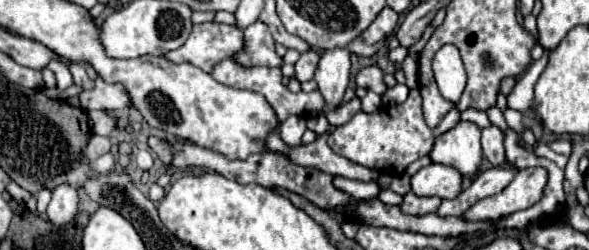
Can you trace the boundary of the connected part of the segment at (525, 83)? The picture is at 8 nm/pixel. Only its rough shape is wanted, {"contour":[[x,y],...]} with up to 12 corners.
{"contour":[[550,51],[518,79],[508,107],[520,113],[534,109],[534,83],[544,71]]}

